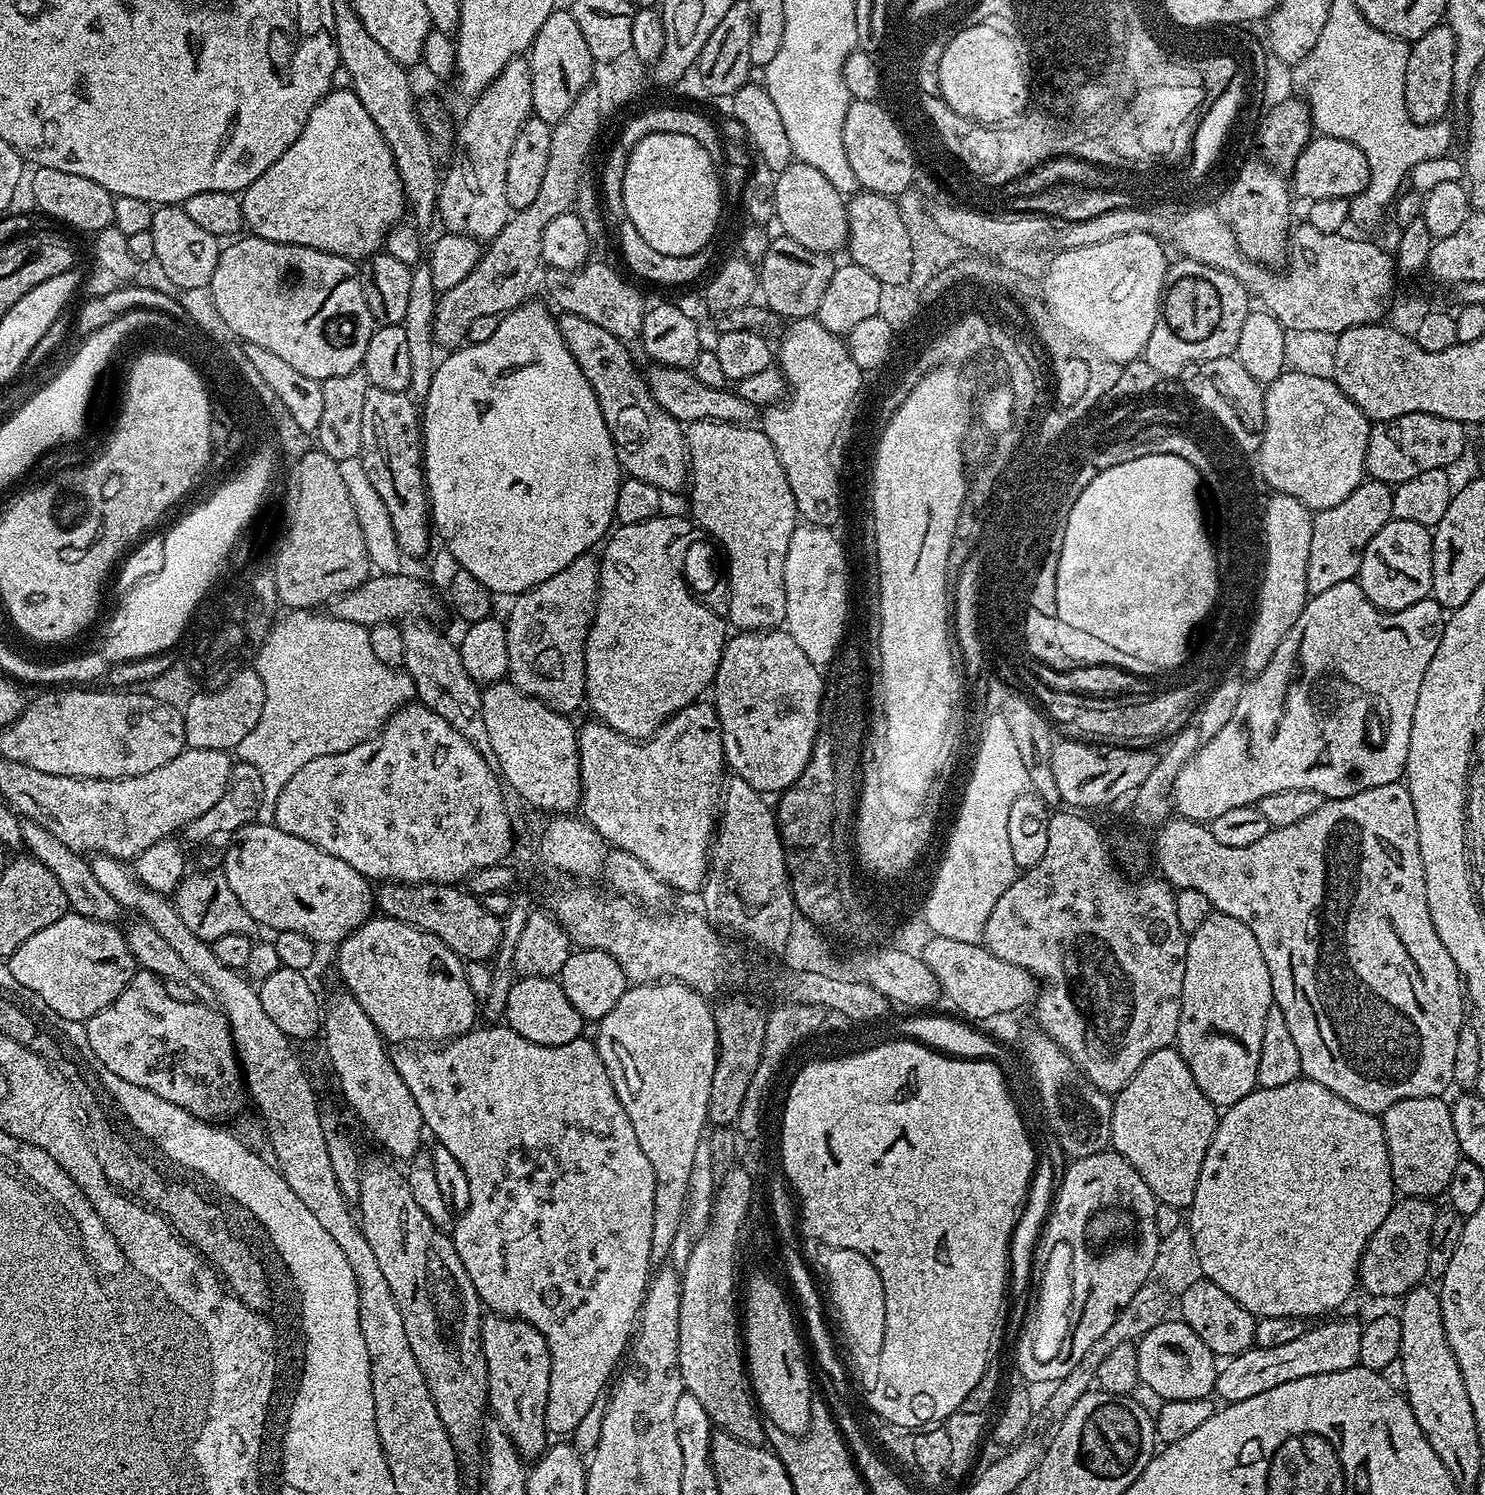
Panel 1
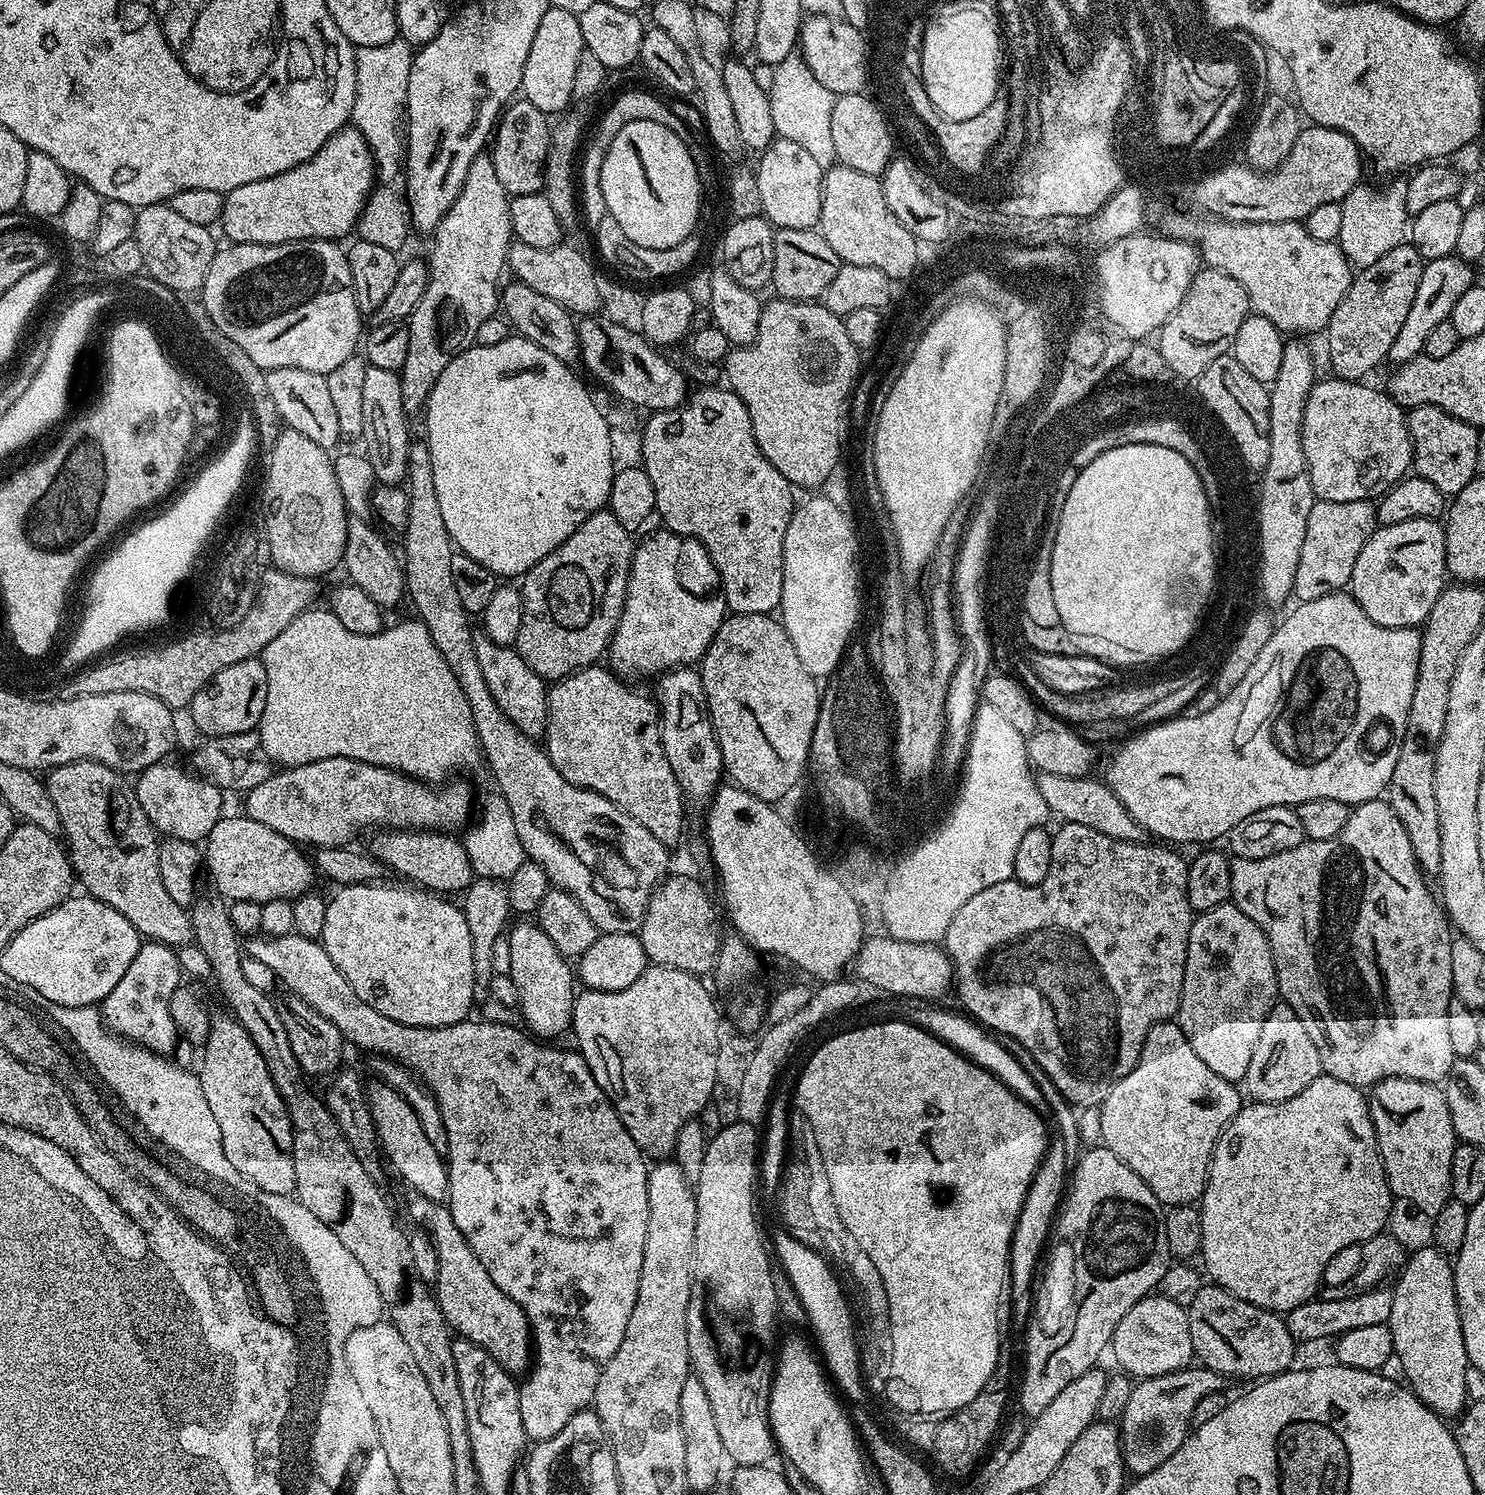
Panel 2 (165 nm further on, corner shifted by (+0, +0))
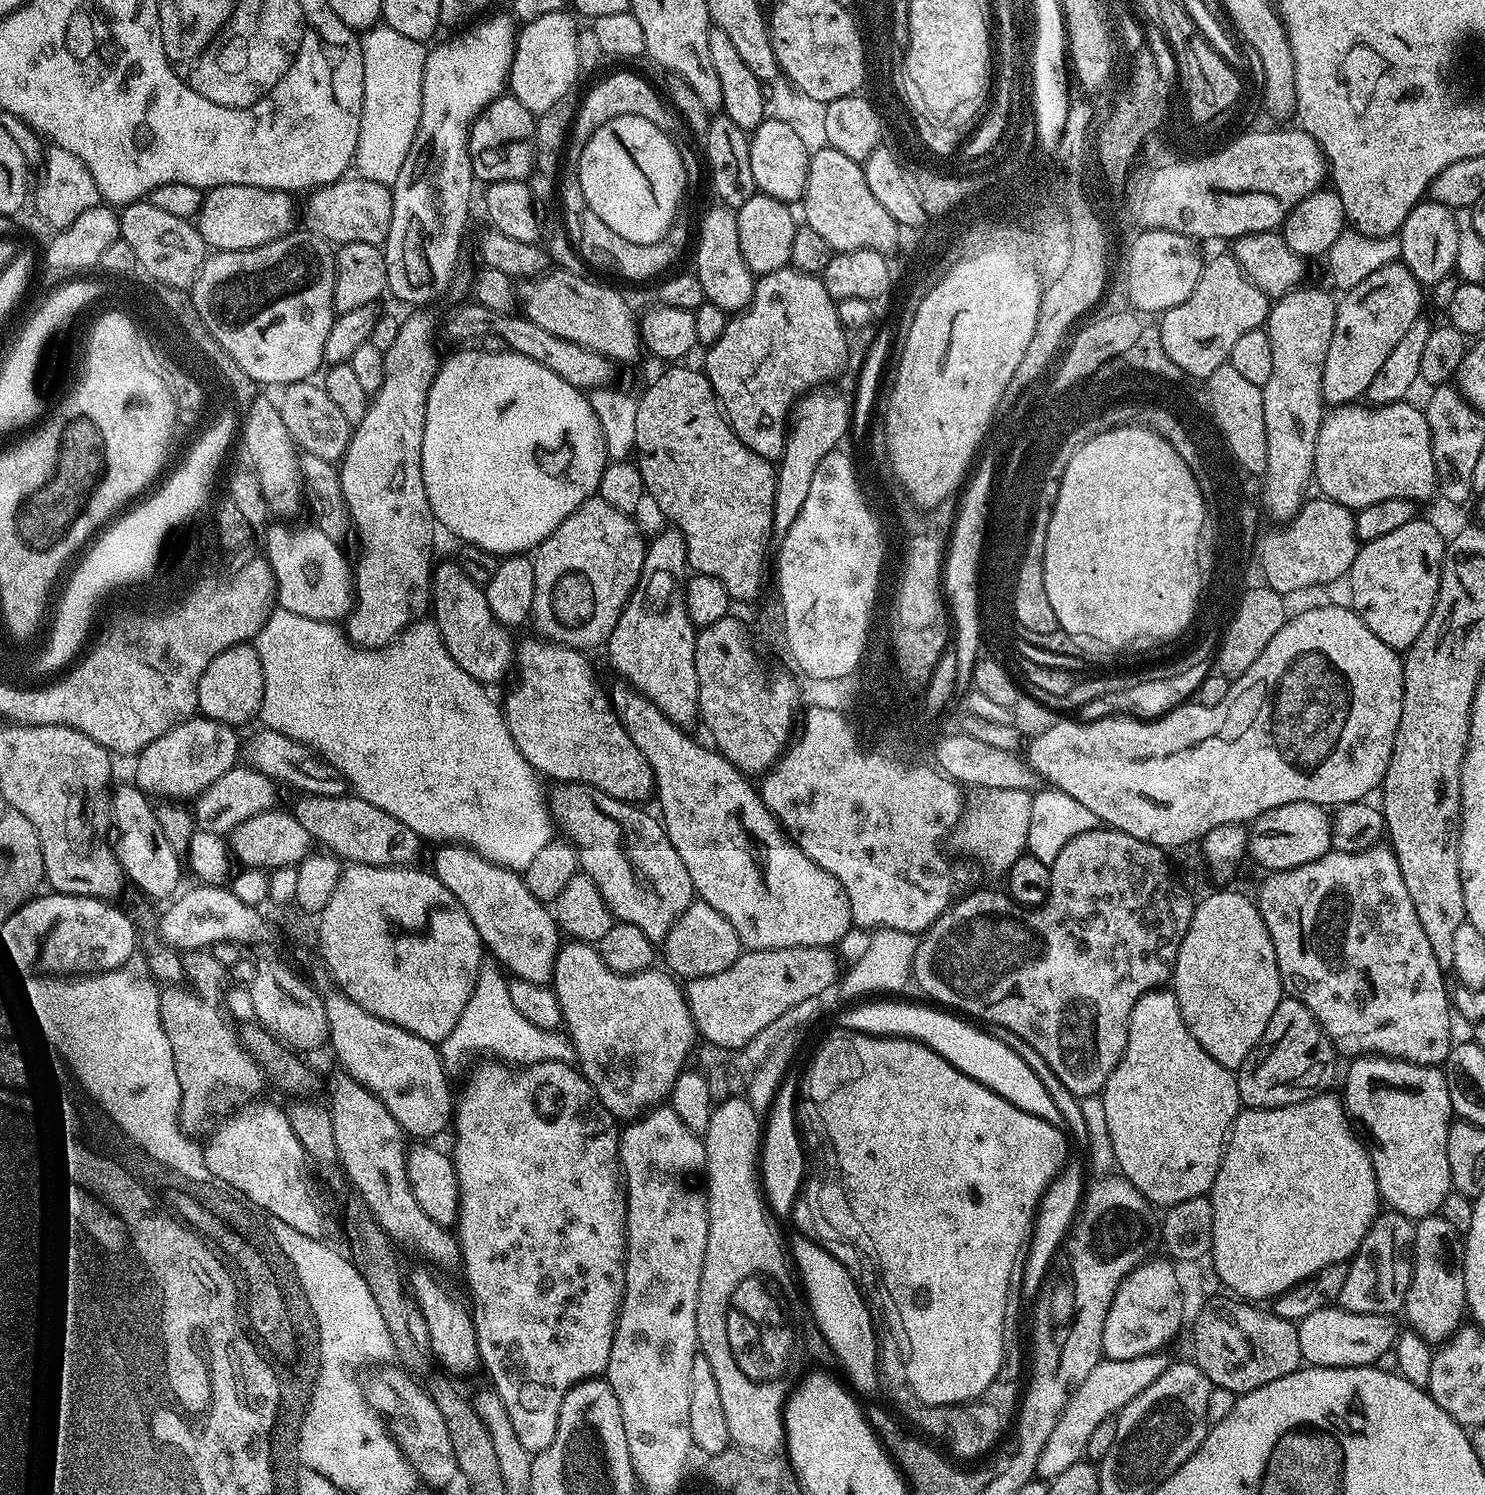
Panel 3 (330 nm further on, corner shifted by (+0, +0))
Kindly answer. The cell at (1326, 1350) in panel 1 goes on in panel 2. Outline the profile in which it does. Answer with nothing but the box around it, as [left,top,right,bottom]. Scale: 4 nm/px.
[1118,1366,1222,1477]

